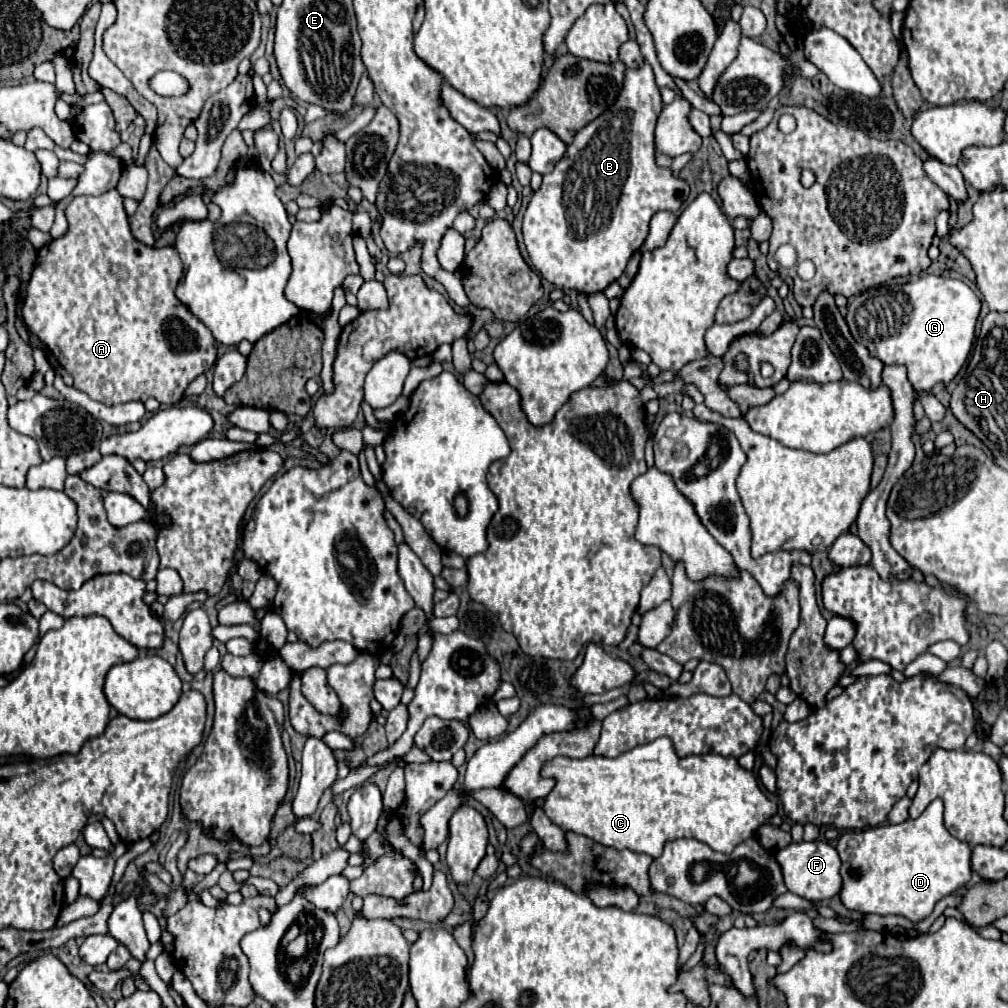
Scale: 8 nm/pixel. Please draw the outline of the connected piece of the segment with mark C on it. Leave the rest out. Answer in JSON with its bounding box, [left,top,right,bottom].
[536,737,776,857]

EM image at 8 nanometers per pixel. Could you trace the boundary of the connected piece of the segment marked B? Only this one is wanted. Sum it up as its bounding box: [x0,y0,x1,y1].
[524,61,688,295]

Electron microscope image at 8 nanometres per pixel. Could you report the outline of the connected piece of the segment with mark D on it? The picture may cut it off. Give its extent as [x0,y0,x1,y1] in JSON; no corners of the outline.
[836,799,972,923]

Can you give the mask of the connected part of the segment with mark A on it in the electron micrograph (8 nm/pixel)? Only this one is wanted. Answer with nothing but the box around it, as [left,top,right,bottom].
[22,189,216,405]

